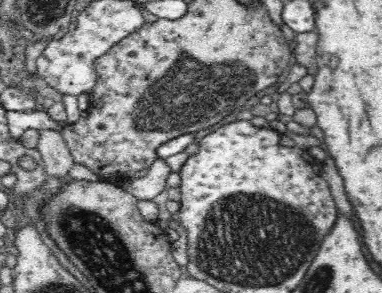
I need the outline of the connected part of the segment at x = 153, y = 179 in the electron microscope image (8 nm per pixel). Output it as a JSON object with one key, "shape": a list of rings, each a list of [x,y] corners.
{"shape":[[[157,158],[148,168],[147,175],[135,179],[129,178],[122,185],[122,189],[130,192],[137,200],[152,200],[165,190],[169,174],[171,174],[169,166],[163,159]]]}

